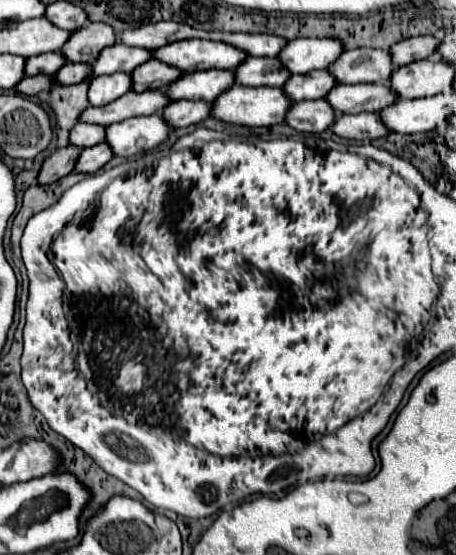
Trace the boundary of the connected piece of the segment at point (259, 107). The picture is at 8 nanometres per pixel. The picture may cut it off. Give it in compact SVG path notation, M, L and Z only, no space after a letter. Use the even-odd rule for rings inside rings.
M240 83L232 89L228 89L224 95L220 95L214 101L212 117L226 121L226 123L236 123L236 125L246 125L246 127L270 127L286 121L286 111L294 101L278 87L242 87Z

